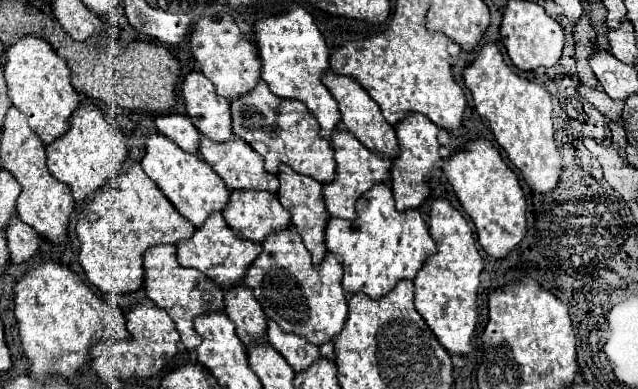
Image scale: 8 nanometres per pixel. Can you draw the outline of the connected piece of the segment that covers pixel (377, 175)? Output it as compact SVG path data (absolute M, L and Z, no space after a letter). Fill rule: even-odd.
M335 130L331 142L333 142L333 150L335 150L335 162L337 162L337 180L323 186L325 206L327 206L327 212L333 218L353 220L353 218L357 218L355 202L363 196L363 192L373 188L377 182L387 182L389 180L391 160L367 150L353 134L343 132L343 130Z

